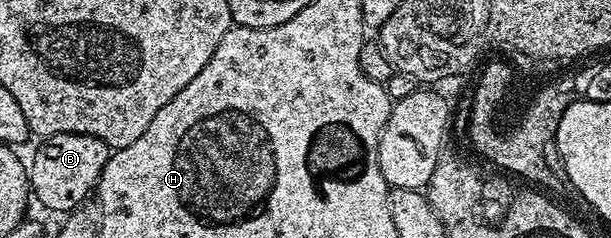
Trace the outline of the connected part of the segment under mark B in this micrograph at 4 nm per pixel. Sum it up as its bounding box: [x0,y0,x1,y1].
[29,134,112,216]

